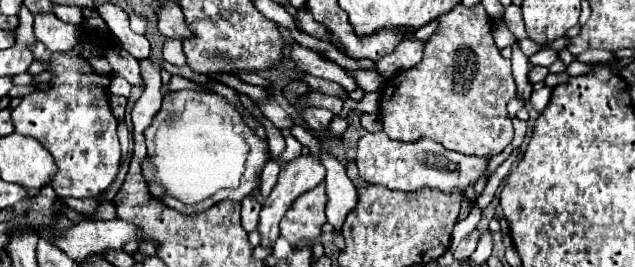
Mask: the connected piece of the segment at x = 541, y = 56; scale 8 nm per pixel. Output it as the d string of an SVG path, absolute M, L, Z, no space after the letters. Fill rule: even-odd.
M542 48L540 52L536 52L534 56L530 56L530 62L534 66L550 66L552 62L558 60L558 52L552 48Z

